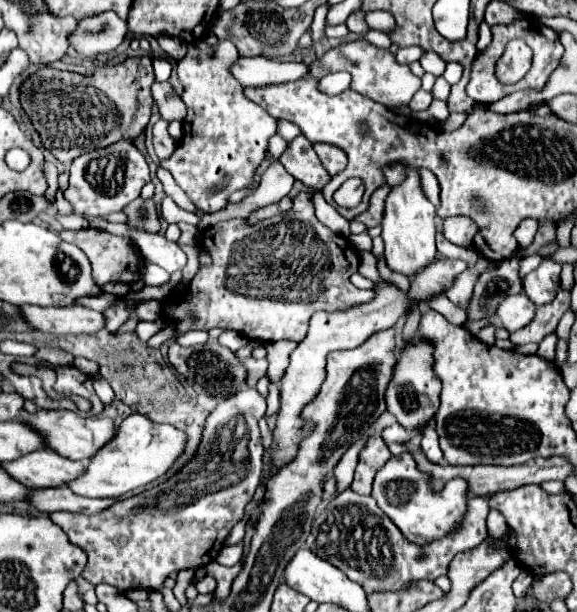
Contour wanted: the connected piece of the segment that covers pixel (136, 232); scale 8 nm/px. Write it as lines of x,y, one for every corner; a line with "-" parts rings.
83,216
89,226
99,228
99,230
107,230
111,234
121,234
121,236
133,236
133,240
139,244
141,252
147,254
149,260
153,260
155,264
159,264
161,268
165,268
167,272
177,272
187,264
187,256
185,252
175,244
165,240
165,236
159,234
149,234
143,228
129,228
125,224
113,224
107,222
103,218
97,216

